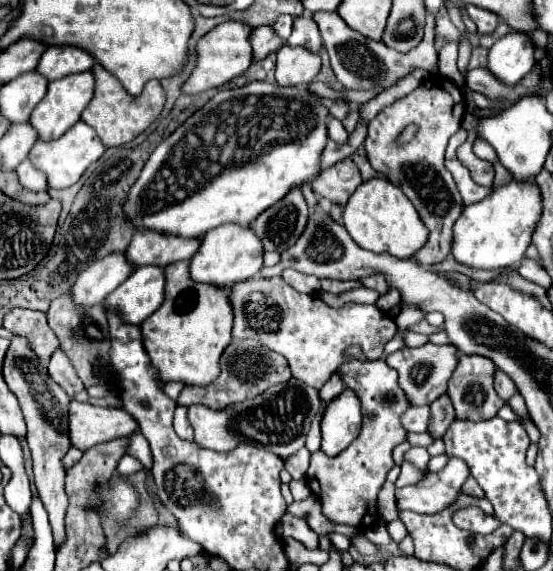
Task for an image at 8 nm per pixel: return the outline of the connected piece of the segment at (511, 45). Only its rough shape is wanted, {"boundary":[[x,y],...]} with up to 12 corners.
{"boundary":[[499,38],[487,70],[505,86],[521,82],[535,60],[531,40]]}

